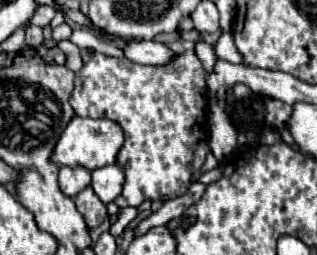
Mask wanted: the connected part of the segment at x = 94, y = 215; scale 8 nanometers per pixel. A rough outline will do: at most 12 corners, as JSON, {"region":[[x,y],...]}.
{"region":[[93,188],[75,196],[87,228],[97,228],[107,218],[105,204]]}

